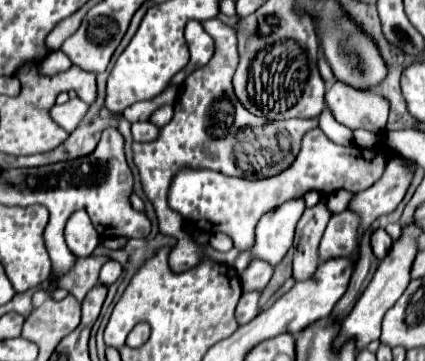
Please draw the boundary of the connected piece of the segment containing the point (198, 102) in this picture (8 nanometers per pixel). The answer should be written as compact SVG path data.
M218 18L204 20L204 30L214 40L214 56L202 68L190 72L178 92L174 102L174 116L172 120L160 128L160 134L152 142L134 142L132 156L134 164L140 172L142 190L148 200L154 204L158 216L160 232L182 238L190 236L182 230L180 214L174 214L166 202L168 186L172 176L184 168L208 168L222 172L226 176L244 176L244 178L270 178L286 170L300 152L302 136L318 126L318 118L310 120L266 120L260 116L250 114L232 90L232 76L238 66L238 48L236 48L236 34L230 26L220 22Z

